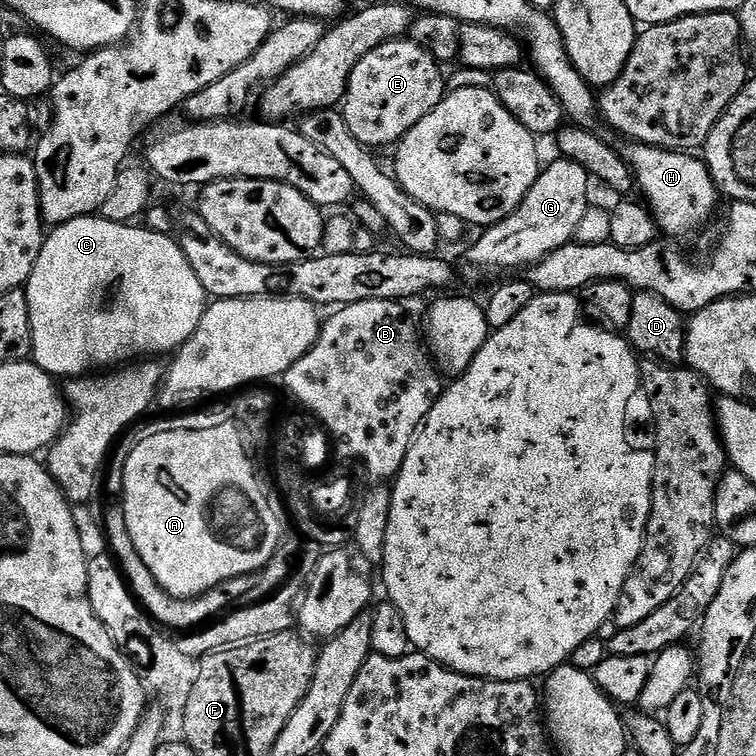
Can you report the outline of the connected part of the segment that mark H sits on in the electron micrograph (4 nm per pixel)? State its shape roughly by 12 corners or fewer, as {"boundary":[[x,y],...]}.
{"boundary":[[619,154],[665,237],[692,236],[722,193],[699,155]]}

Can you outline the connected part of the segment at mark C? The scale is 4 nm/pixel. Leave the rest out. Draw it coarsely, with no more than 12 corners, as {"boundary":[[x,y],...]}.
{"boundary":[[55,225],[26,285],[31,359],[75,378],[202,322],[171,235]]}

